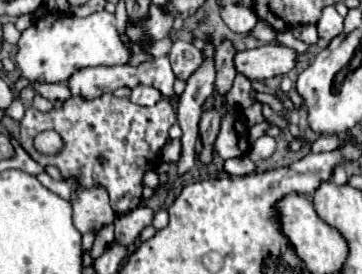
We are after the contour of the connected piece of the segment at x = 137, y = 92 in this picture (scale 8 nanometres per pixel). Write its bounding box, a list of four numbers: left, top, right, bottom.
[130,84,162,106]

